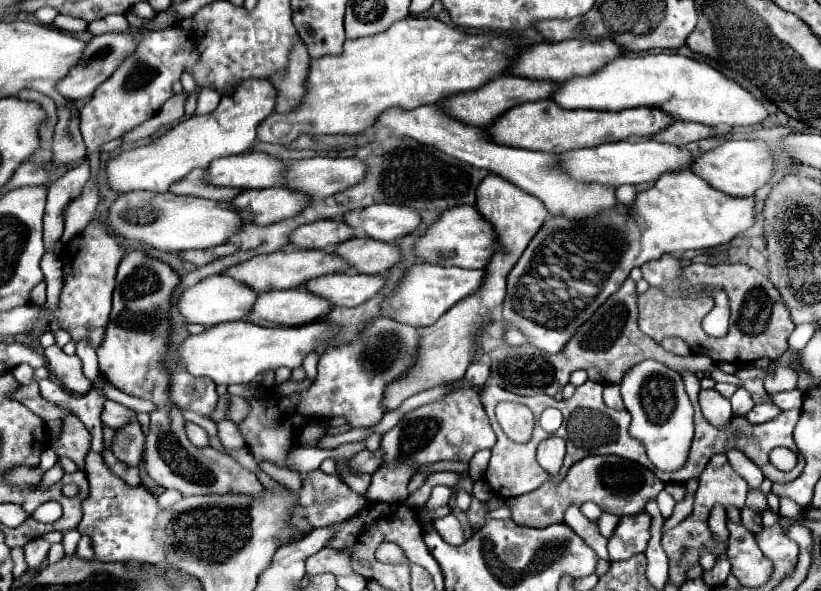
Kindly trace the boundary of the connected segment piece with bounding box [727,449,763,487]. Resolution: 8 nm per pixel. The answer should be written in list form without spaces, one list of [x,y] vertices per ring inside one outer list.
[[[729,449],[727,455],[729,455],[731,467],[733,467],[741,477],[745,477],[745,479],[749,481],[749,487],[759,487],[759,485],[763,483],[763,473],[761,473],[761,469],[759,469],[749,457],[745,457],[741,451],[735,451],[735,449]]]

